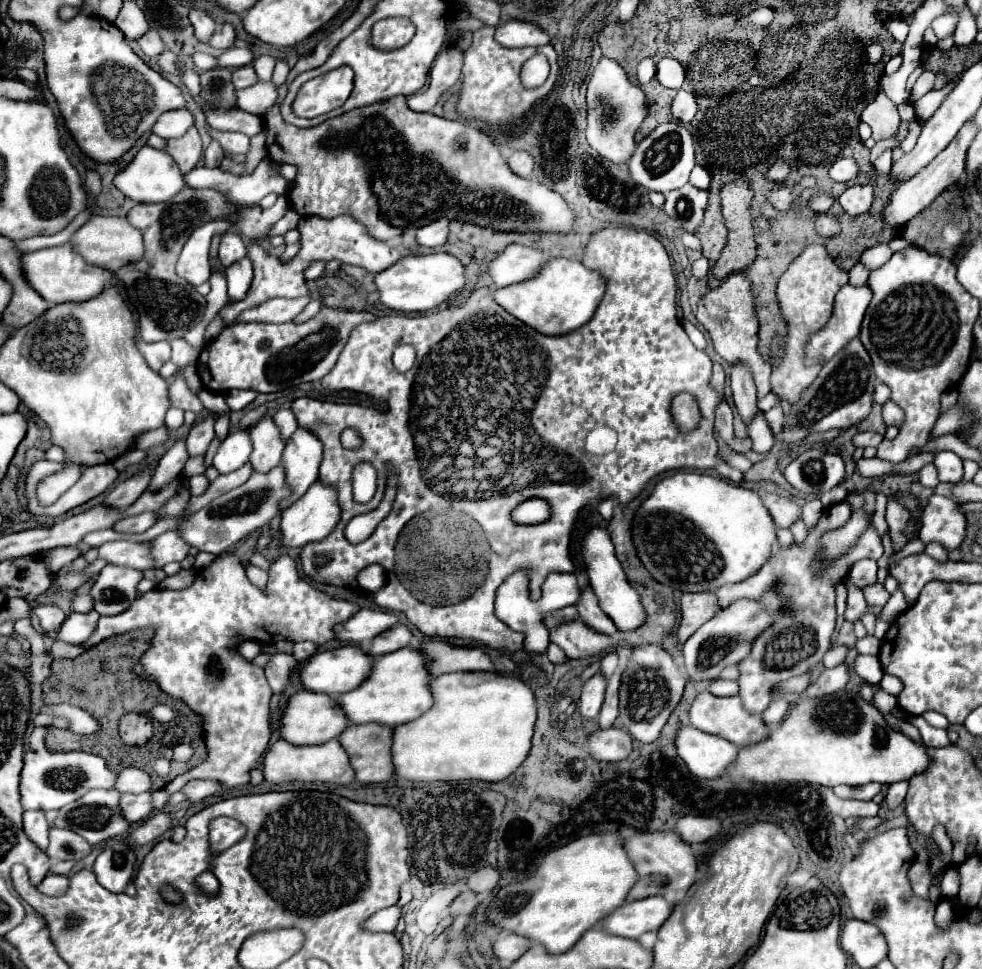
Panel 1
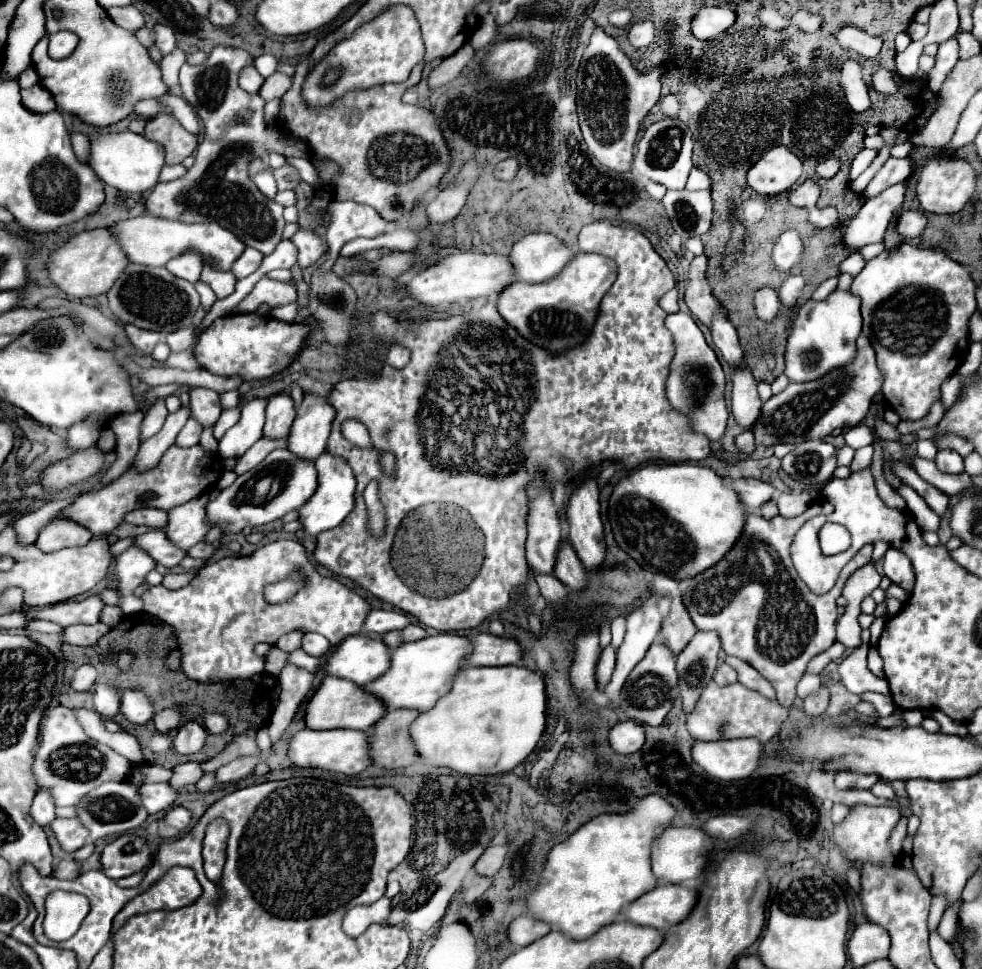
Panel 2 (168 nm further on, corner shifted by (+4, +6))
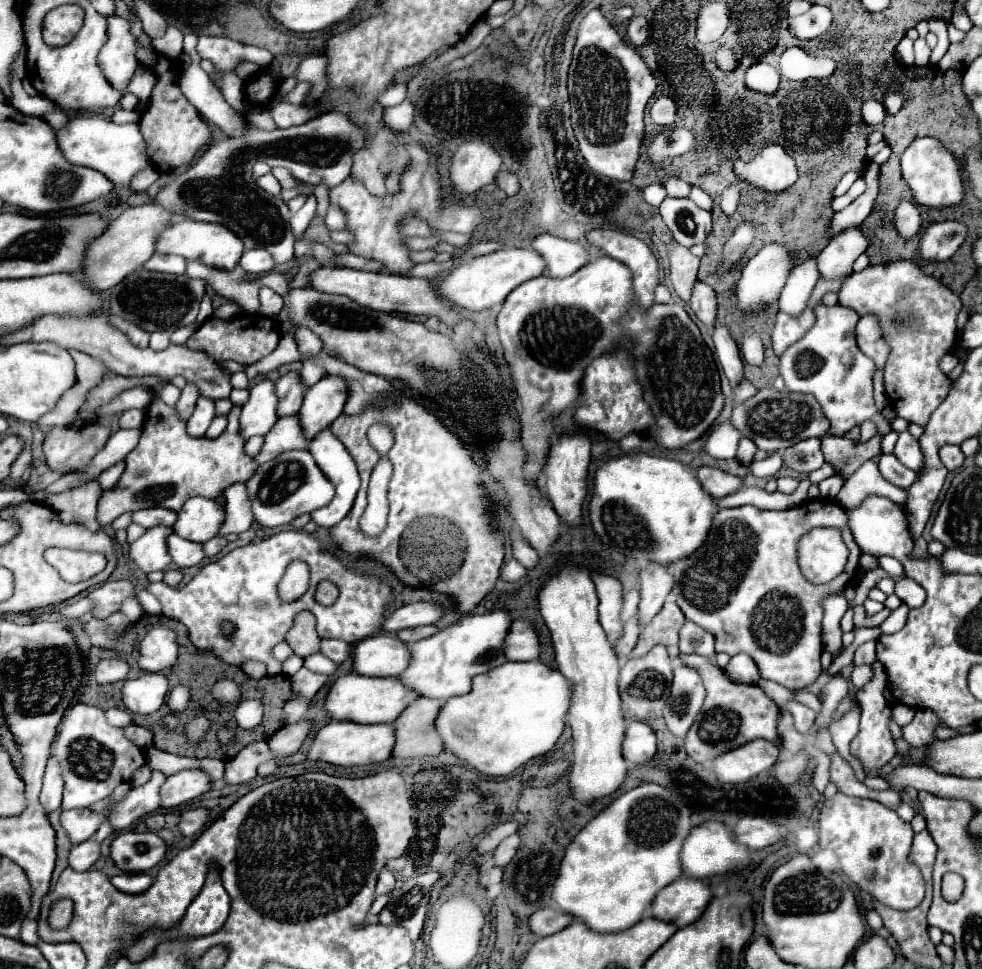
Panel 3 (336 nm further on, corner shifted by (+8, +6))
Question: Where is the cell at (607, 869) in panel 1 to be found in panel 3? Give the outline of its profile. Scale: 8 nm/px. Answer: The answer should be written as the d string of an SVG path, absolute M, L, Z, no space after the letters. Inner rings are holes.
M643 783L623 793L593 821L589 821L589 825L583 827L575 841L567 847L551 895L555 909L573 915L577 921L581 919L599 933L623 931L639 923L645 917L645 909L651 907L655 895L683 875L679 853L683 841L691 833L691 827L691 811L671 789L657 783Z

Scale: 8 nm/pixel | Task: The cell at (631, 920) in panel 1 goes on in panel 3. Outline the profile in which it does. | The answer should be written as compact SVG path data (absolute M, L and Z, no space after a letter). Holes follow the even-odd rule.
M679 877L657 893L649 913L663 921L675 923L677 927L685 927L703 915L711 899L713 891L709 883L693 877Z

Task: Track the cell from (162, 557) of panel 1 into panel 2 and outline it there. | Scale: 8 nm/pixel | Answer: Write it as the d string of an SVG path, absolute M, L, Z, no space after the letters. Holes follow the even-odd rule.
M203 493L169 511L169 523L165 527L165 533L173 545L187 551L199 541L203 541L205 533L209 531L209 525L205 521L207 501L209 495Z

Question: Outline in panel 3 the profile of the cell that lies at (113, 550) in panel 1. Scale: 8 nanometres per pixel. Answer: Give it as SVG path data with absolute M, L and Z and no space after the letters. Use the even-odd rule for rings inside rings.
M175 533L169 535L167 547L169 547L169 555L173 557L173 563L177 563L179 567L193 567L205 559L201 543L187 541Z

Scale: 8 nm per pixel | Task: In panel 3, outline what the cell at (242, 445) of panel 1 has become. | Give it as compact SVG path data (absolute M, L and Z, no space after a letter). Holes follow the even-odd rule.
M263 379L251 387L251 395L241 411L241 429L239 433L249 439L253 435L267 435L277 415L277 395L275 395L275 381Z

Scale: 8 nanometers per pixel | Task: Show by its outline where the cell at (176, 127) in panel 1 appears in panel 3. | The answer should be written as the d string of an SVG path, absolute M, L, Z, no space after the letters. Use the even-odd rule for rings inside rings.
M107 17L109 35L107 43L101 47L97 55L97 63L105 75L105 79L123 93L123 109L135 109L139 99L125 91L127 83L133 77L135 67L139 65L135 59L135 39L129 33L129 23L123 17Z

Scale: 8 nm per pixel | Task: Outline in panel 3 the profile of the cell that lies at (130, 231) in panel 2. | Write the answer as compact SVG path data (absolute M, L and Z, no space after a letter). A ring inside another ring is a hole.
M185 219L185 221L179 221L177 225L167 227L161 233L157 243L157 253L173 253L185 259L203 259L205 265L233 271L243 255L243 241L239 241L239 237L235 237L235 233L231 233L231 229L227 229L225 225Z

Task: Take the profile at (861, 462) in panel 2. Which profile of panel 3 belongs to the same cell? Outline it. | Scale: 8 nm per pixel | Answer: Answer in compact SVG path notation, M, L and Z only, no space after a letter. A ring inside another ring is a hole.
M837 475L821 481L821 483L819 483L819 497L825 499L825 501L833 501L833 499L837 497L839 489L843 487L843 483L845 483L845 481L839 481Z

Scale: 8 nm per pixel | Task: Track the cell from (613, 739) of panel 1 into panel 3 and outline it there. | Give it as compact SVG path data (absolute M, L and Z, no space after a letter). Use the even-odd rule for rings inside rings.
M643 721L631 723L623 741L623 757L631 765L645 765L647 761L655 759L655 753L657 753L657 739L653 729Z

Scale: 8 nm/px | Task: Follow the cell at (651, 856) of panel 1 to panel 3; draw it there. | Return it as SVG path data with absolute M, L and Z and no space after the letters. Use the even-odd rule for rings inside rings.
M707 821L703 825L697 825L691 831L691 837L687 837L687 841L683 843L683 851L681 851L683 875L697 879L709 879L713 875L725 875L727 871L745 869L749 867L747 859L751 859L749 849L745 845L739 845L735 841L731 827L727 827L721 821Z

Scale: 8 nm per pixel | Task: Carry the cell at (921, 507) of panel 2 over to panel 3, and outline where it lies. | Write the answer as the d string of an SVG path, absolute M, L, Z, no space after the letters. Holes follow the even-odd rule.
M867 461L863 463L853 477L847 479L847 483L843 485L843 489L839 491L837 495L837 503L843 507L843 509L855 509L861 505L861 501L867 497L867 495L877 495L877 497L885 497L885 499L891 499L895 503L903 503L905 501L905 491L887 483L879 469L877 469L877 463L875 461Z

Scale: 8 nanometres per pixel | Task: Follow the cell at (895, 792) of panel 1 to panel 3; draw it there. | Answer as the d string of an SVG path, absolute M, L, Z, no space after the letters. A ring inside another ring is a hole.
M835 793L831 799L823 801L819 813L819 825L821 825L819 833L821 847L833 849L841 857L843 873L857 887L861 887L875 901L891 909L909 911L921 905L925 897L923 875L917 869L917 865L909 861L911 841L915 833L911 825L905 823L895 811L871 799L847 797L843 793Z

